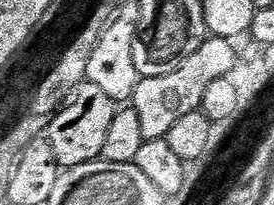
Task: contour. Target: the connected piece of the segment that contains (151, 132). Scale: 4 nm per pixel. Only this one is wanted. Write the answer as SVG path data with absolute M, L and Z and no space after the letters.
M211 36L204 39L201 46L173 74L161 74L157 78L142 77L135 87L133 107L137 110L137 118L141 122L141 134L144 140L162 140L173 130L173 125L185 118L185 114L200 111L205 98L205 90L217 82L222 76L230 77L236 71L235 47L232 41Z

